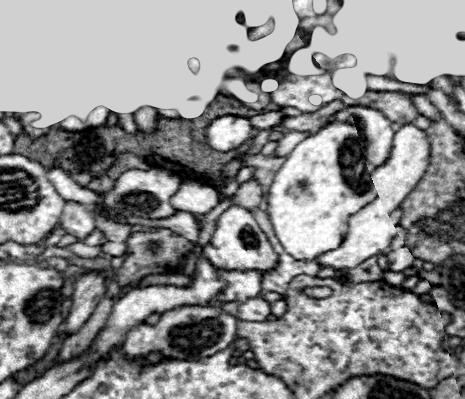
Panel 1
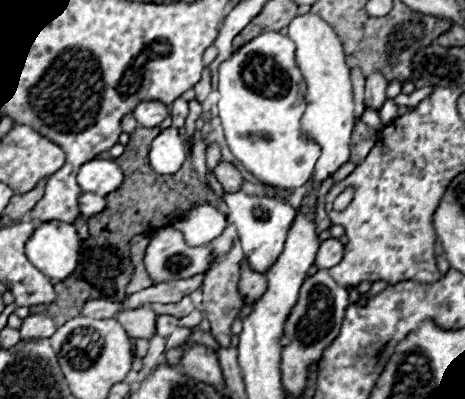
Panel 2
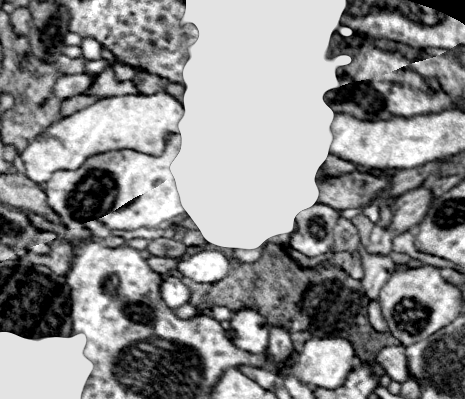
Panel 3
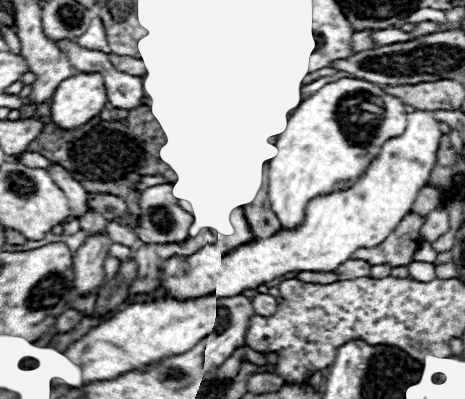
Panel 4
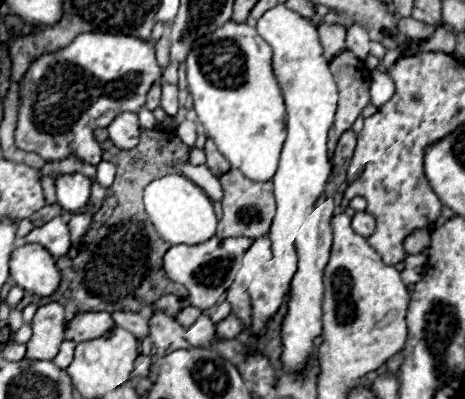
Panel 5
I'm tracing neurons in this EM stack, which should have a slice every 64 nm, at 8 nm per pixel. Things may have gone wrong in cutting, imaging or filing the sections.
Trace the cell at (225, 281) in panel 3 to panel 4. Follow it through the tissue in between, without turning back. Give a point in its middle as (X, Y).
(104, 155)

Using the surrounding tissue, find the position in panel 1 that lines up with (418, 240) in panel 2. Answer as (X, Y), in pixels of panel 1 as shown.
(320, 373)

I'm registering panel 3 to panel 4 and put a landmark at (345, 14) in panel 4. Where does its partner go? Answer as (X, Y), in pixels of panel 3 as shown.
(73, 291)

